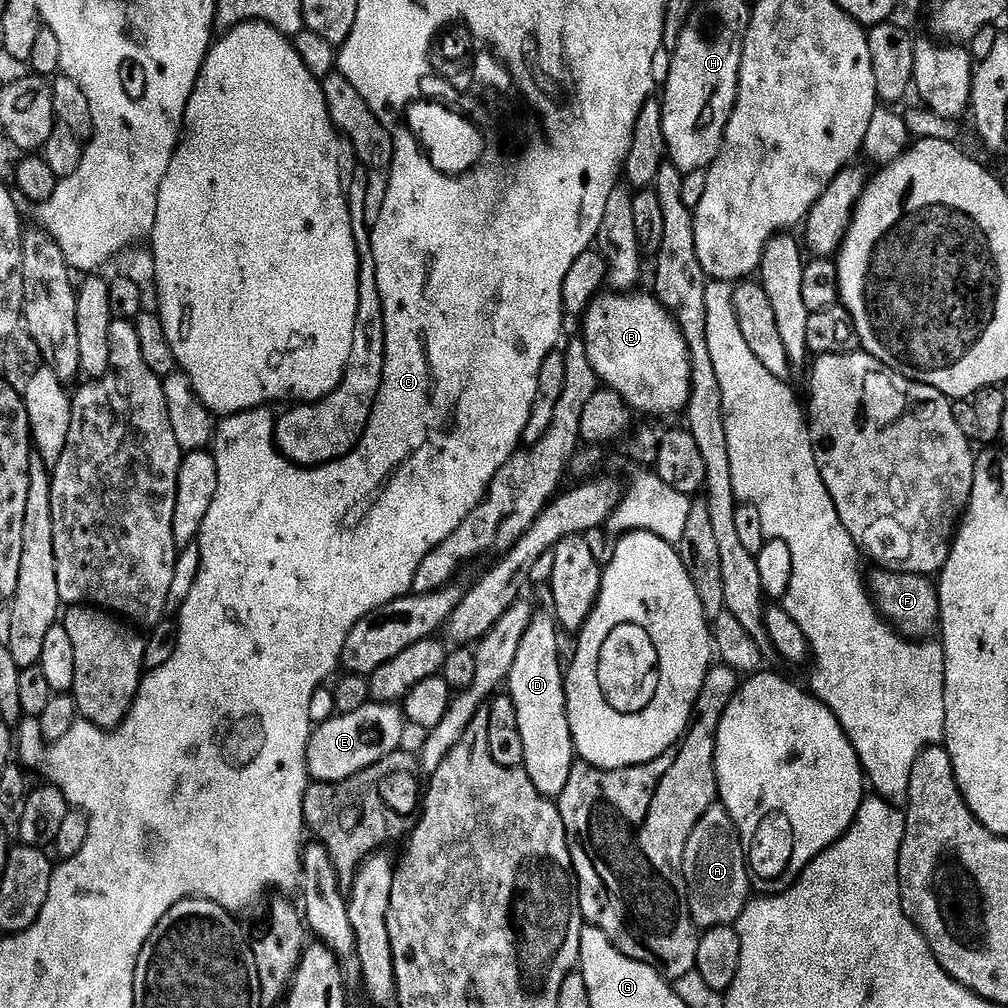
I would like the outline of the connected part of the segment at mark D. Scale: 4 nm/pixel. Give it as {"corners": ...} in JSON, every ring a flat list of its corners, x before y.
{"corners":[[548,610,537,611,526,634,522,634,522,646,518,646,518,658,514,658,506,685,514,710,518,710,518,730,522,733,524,747,524,773,530,782,534,782,538,794,549,798,559,798,562,790,566,790,570,770,577,759,564,693,566,672,562,664,560,668,560,636,562,632,555,615]]}

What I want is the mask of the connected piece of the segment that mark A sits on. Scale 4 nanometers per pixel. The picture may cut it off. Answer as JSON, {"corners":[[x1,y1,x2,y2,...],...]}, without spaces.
{"corners":[[717,802,712,805,702,818,698,818,698,826,690,834,686,842,684,855,684,881,688,887,688,905,690,914,697,929,707,930,718,926,735,925,736,919,742,914,750,899,750,877,748,874,748,860,744,857,744,843,740,841,740,832,736,823,730,818,723,804]]}

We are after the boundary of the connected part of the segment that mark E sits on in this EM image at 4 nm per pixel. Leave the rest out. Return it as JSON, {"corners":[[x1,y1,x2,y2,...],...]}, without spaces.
{"corners":[[369,702,362,710,350,714,335,714,328,721,315,725,308,739,306,766,309,781,317,784,337,784,401,751,406,721,395,704]]}

